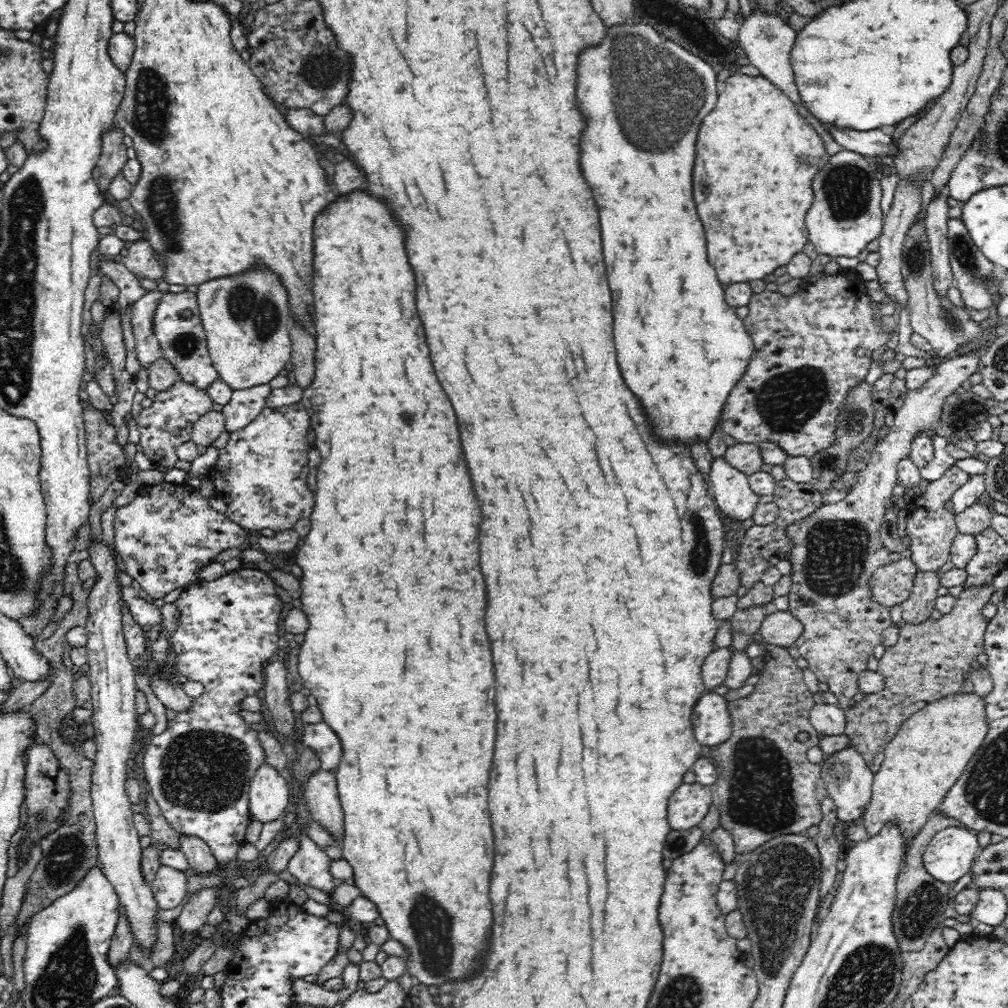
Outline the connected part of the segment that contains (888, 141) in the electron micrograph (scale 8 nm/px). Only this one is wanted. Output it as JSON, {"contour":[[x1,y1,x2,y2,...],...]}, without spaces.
{"contour":[[827,126,832,138,841,144,843,148,862,156,896,156,898,143,890,134,885,134,880,129,870,131,848,130,847,128,837,128,837,126]]}

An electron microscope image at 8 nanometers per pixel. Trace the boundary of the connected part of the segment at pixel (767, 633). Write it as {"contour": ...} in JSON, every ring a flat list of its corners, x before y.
{"contour":[[771,609,759,632,766,643,788,648,802,634,803,624,790,611]]}

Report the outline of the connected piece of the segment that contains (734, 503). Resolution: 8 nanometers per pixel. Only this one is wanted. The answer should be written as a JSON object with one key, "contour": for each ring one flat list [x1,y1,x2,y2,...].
{"contour":[[722,456,713,459,707,476,710,493,719,508,719,512,746,525,751,523,754,511,760,503,758,503,759,496,751,489,748,475,734,468]]}

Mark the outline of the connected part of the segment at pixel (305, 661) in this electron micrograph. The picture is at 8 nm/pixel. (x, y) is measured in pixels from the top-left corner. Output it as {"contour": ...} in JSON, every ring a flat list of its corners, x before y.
{"contour":[[353,190,343,195,338,195,336,202,332,202,328,208,320,211,316,215,316,224,314,225,314,248,313,248,313,266,318,268,318,272,314,270,312,277,312,294,314,300,314,312,316,312,316,322,312,326,313,333,316,339,315,350,315,379,303,389,300,402,308,410,311,418,311,427,316,433,315,446,320,452,320,464,316,474,316,490,314,498,314,510,310,514,310,522,312,522,312,530,302,542,302,546,296,552,296,562,302,568,302,610,306,612,308,620,310,620,310,628,306,632,301,644,302,648,299,650,299,662,297,665,298,672,304,681,304,686,310,690,312,696,318,698,317,705,322,711,323,721,332,729,338,737,342,745,342,756,336,770,336,784,339,800,344,811,344,836,342,842,343,857,352,865,353,878,352,882,360,889,364,897,372,899,372,902,378,906,379,916,384,920,384,925,390,931,390,938,400,941,406,949,406,972,418,978,419,982,424,985,434,984,439,987,442,982,446,980,454,980,454,978,464,978,468,974,472,974,476,970,476,962,480,958,480,950,484,950,484,936,488,934,490,926,492,926,492,906,488,900,488,876,492,870,492,860,494,860,494,850,492,850,492,830,490,830,490,814,488,814,488,776,490,776,490,768,492,768,492,756,494,756,494,740,496,740,496,708,494,708,494,668,492,668,492,650,490,650,490,640,486,636,486,628,484,628,484,614,486,614,486,582,484,576,480,572,480,556,478,556,478,526,480,526,480,508,478,508,478,500,472,492,472,484,466,468,466,460,464,460,464,452,460,446,460,432,458,432,458,420,454,414,454,408,448,400,448,396,444,394,444,390,438,384,438,378,434,374,432,362,430,362,430,350,426,344,426,336,424,336,424,328,416,310,416,278,414,278,414,270,408,262,408,254,406,254,406,246,404,246,406,238,404,238,404,228,400,226,400,222,396,220,396,216,392,214,390,206,376,198,370,196,368,191]]}

